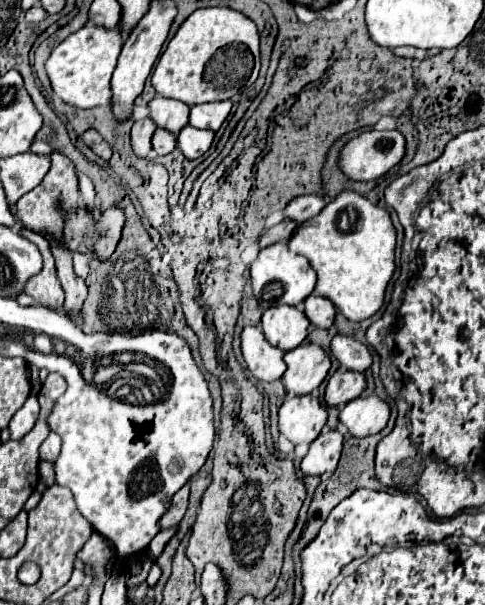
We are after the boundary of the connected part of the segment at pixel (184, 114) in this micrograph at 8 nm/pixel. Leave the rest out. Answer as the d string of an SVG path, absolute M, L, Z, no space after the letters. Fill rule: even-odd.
M156 97L148 105L148 111L150 111L150 117L154 119L154 123L158 127L162 127L162 129L166 127L166 129L170 129L176 135L188 125L190 107L186 103L182 103L182 101Z

